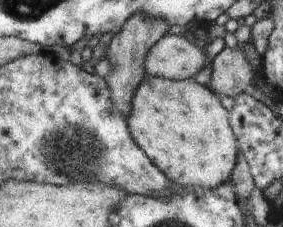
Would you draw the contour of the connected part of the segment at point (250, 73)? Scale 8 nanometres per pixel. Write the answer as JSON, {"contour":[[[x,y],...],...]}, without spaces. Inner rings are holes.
{"contour":[[[225,47],[213,60],[208,87],[220,95],[235,98],[255,83],[256,72],[242,49]]]}

